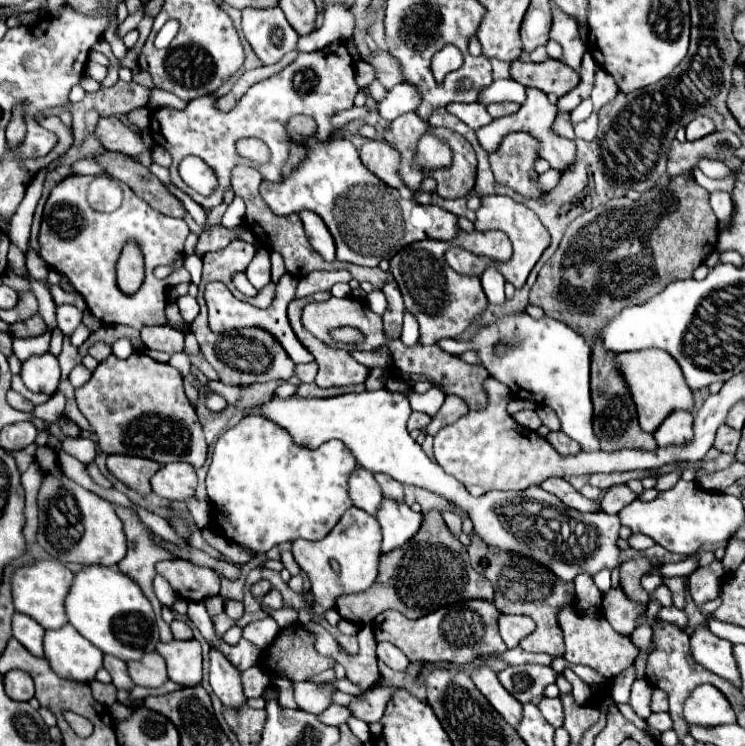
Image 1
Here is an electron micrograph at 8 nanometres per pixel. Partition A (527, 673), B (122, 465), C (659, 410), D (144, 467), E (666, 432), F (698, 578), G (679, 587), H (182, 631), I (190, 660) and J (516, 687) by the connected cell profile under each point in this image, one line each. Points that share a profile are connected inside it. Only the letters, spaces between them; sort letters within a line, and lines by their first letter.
A J
B D
C
E
F
G
H
I

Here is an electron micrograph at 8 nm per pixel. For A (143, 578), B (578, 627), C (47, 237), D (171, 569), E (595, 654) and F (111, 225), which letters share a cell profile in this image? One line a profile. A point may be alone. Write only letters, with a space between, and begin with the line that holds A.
A
B E
C F
D

